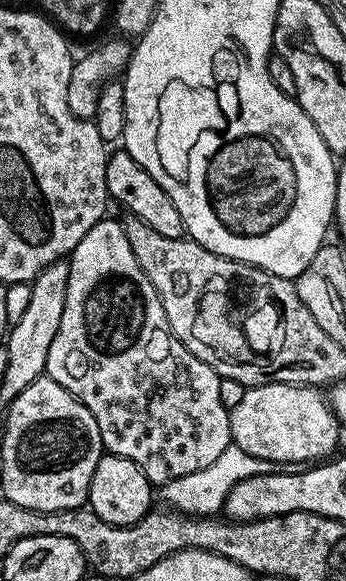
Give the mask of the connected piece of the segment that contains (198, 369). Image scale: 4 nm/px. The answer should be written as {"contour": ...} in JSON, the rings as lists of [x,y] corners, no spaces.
{"contour":[[[104,219],[94,225],[77,243],[77,247],[69,258],[69,283],[65,291],[65,311],[61,311],[61,327],[57,327],[57,335],[53,335],[53,344],[49,346],[49,359],[45,370],[46,376],[52,377],[65,391],[69,391],[84,407],[97,419],[97,427],[101,431],[103,447],[107,453],[116,453],[118,457],[129,459],[141,467],[141,471],[151,482],[152,486],[160,487],[170,480],[178,479],[183,475],[200,471],[201,468],[209,467],[220,458],[221,453],[233,444],[231,439],[231,414],[221,403],[221,378],[219,374],[209,367],[197,355],[190,353],[175,337],[174,331],[169,327],[169,319],[165,315],[163,301],[157,295],[153,283],[141,269],[141,263],[137,261],[137,255],[133,253],[133,247],[129,245],[129,235],[125,235],[122,220],[110,221]]]}

